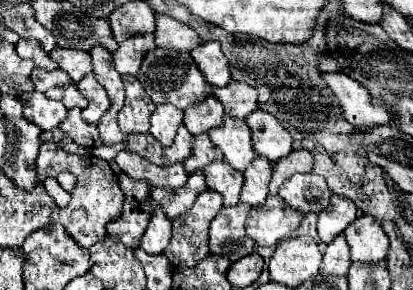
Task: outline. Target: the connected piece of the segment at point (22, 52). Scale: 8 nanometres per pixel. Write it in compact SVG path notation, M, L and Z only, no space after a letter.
M20 39L20 41L16 43L16 53L18 53L18 57L22 57L22 59L32 59L38 67L42 67L42 69L46 69L46 71L58 69L58 65L48 57L48 53L46 53L46 51L40 47L40 43L34 41L34 39Z

